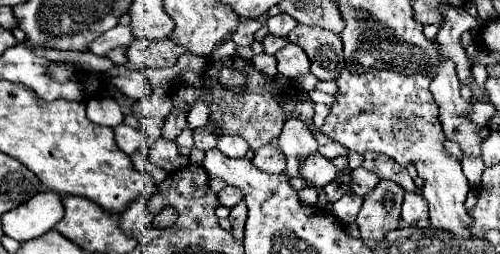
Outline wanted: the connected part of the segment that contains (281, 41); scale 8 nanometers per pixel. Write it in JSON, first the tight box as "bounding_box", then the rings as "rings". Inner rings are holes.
{"bounding_box":[263,35,287,55],"rings":[[[267,35],[263,39],[263,45],[265,45],[265,53],[269,55],[275,55],[279,49],[283,49],[287,45],[287,39],[285,37],[273,37],[273,35]]]}

